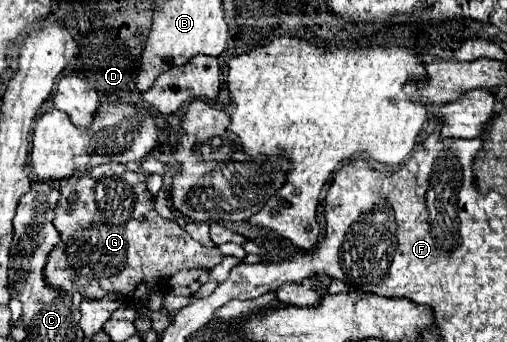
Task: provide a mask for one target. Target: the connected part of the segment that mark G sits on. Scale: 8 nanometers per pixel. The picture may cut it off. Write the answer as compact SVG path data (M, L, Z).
M101 164L59 182L61 200L53 224L61 232L61 242L47 260L47 284L65 292L79 290L89 300L117 292L125 302L141 304L149 292L163 292L165 282L179 270L213 268L225 258L217 246L205 248L175 220L161 218L145 180L141 172L131 172L123 164Z

